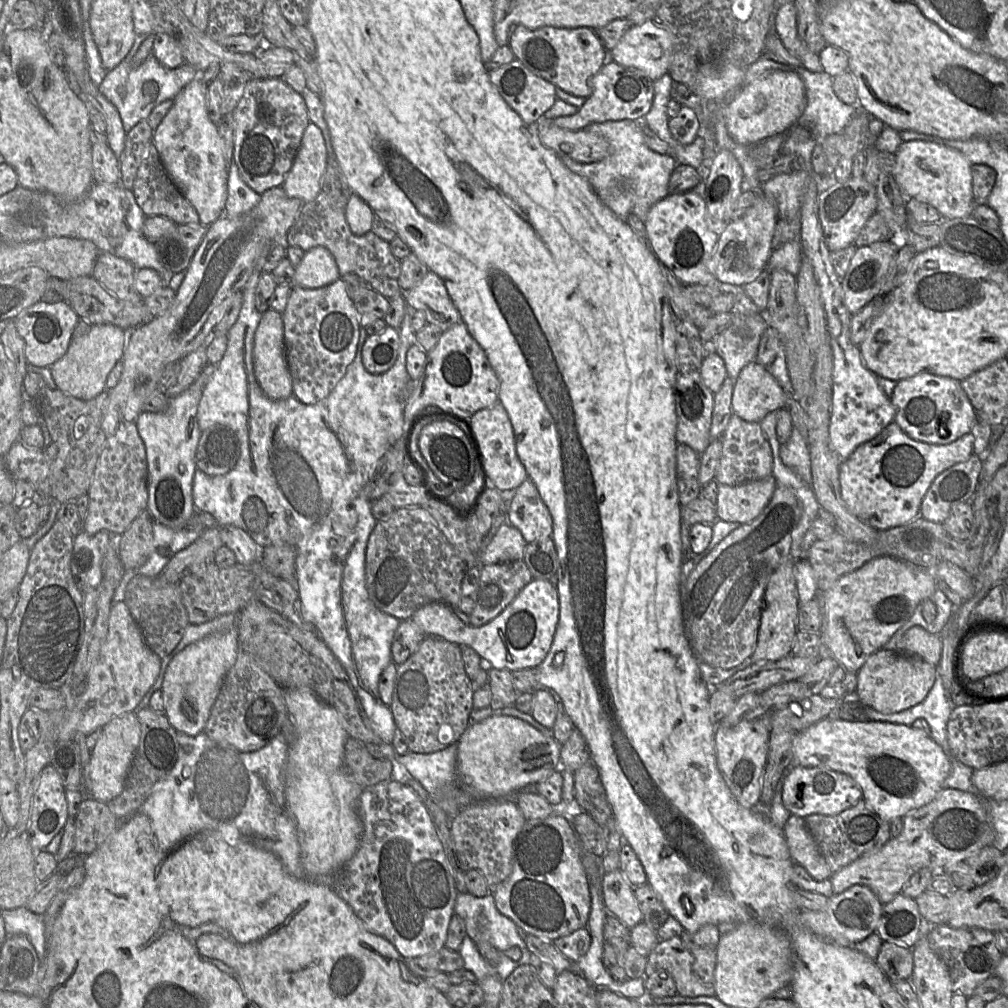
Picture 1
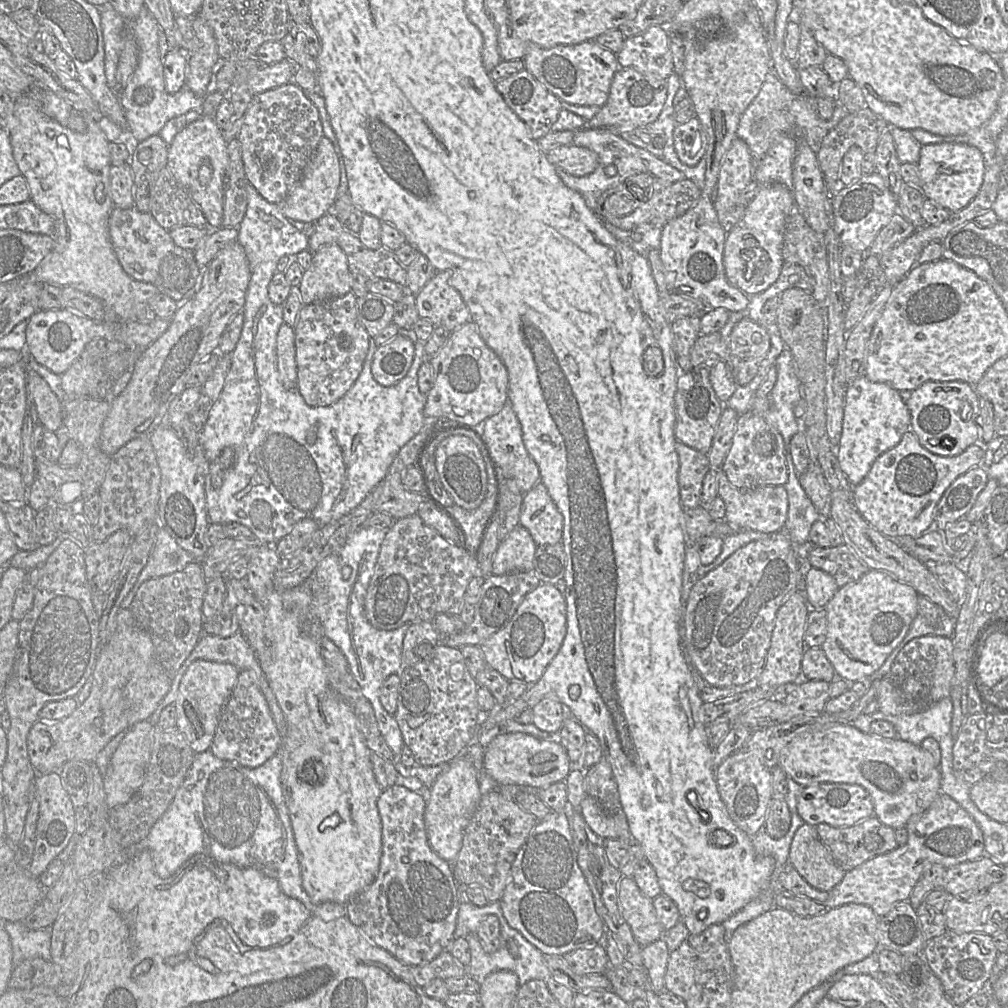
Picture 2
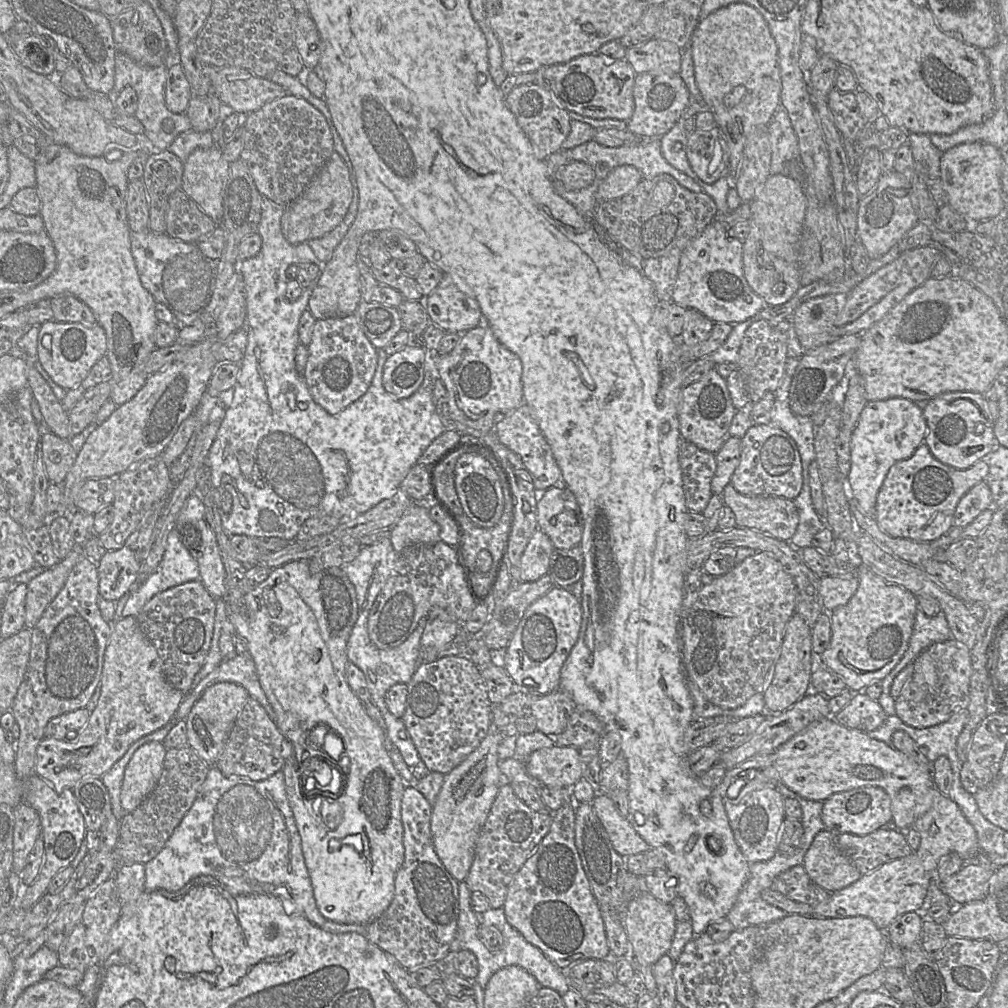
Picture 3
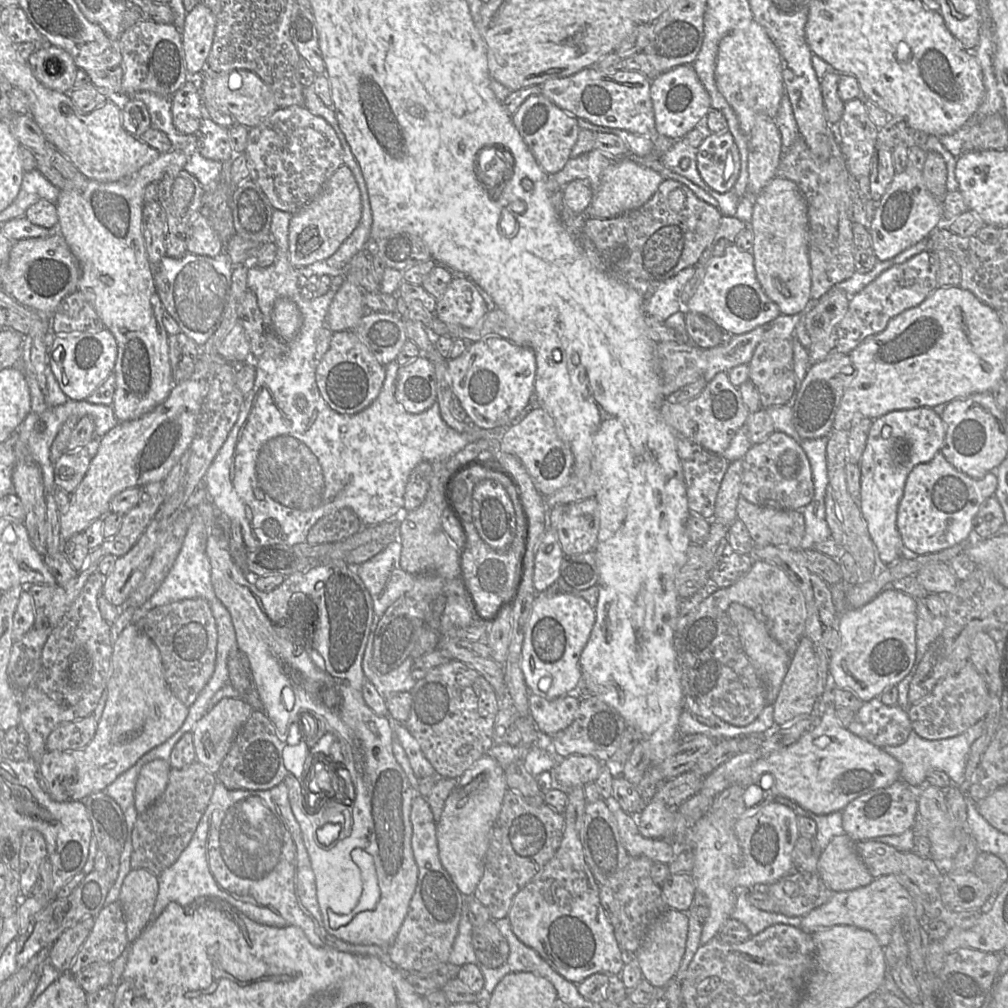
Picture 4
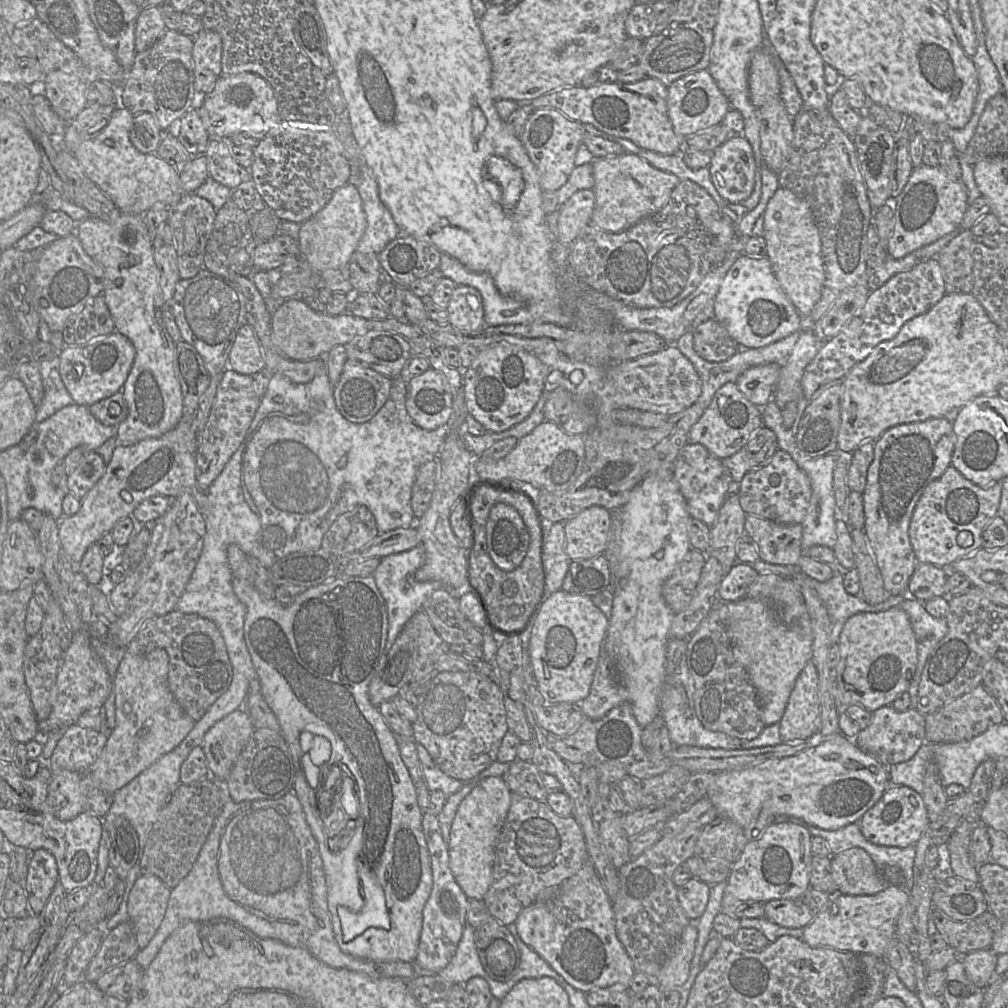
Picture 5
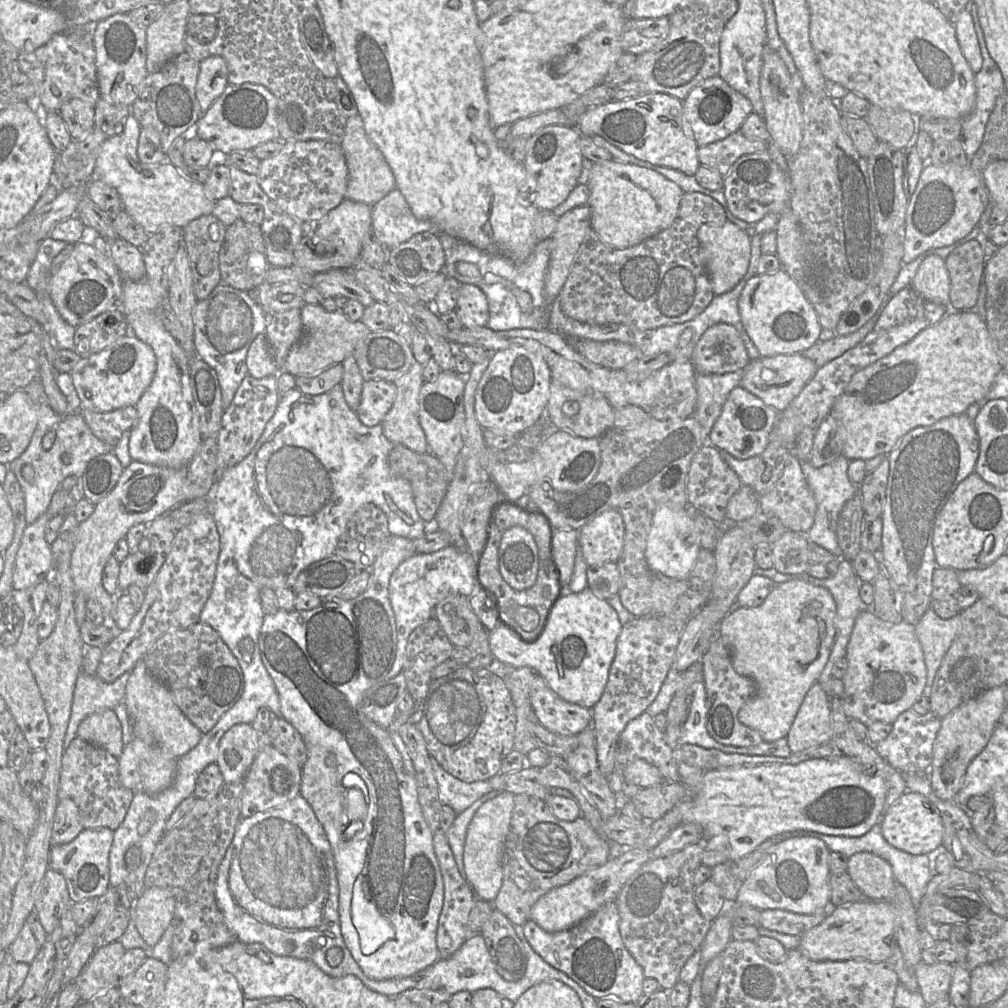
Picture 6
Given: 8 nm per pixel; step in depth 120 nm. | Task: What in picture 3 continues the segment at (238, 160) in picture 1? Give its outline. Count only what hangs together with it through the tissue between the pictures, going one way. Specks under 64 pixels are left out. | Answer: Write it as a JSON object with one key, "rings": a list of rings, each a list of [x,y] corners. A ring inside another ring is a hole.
{"rings":[[[286,93],[283,97],[275,99],[246,115],[240,159],[246,164],[261,195],[276,204],[287,206],[299,197],[334,151],[333,137],[325,117],[318,109],[302,98]]]}

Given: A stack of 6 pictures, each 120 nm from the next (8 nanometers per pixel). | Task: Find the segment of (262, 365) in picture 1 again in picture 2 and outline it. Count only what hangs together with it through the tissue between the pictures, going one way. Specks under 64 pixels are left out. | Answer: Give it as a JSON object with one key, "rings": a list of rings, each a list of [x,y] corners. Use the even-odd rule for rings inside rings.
{"rings":[[[283,323],[276,340],[277,369],[283,387],[287,390],[297,388],[297,364],[295,358],[295,334],[293,328]]]}

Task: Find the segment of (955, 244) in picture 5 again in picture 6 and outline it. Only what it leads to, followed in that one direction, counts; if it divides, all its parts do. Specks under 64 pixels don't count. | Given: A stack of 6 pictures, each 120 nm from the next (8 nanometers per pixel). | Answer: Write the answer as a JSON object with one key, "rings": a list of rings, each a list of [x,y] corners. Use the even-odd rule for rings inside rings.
{"rings":[[[978,239],[957,246],[946,258],[951,310],[974,310],[983,281],[986,257]]]}

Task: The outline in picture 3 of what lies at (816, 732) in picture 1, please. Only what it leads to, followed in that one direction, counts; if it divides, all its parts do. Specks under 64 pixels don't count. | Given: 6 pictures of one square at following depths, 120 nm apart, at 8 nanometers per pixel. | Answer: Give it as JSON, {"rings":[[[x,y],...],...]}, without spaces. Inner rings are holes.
{"rings":[[[832,716],[810,724],[806,729],[790,738],[775,751],[775,768],[780,783],[800,797],[808,800],[824,802],[831,795],[860,788],[873,786],[883,789],[891,799],[892,824],[897,829],[908,829],[915,820],[916,805],[929,788],[935,788],[932,773],[924,769],[908,755],[882,741],[871,738],[867,733],[847,728],[837,723]]]}

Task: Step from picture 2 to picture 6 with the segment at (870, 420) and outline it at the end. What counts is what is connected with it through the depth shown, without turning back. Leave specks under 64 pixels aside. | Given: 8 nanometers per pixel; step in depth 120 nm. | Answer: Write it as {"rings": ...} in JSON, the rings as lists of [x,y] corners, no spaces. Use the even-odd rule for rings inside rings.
{"rings":[[[962,414],[943,418],[930,426],[910,430],[886,456],[889,462],[889,477],[880,517],[883,525],[881,572],[888,577],[895,607],[902,621],[913,626],[930,609],[932,601],[932,575],[938,567],[932,544],[936,516],[958,484],[974,473],[978,455],[979,439],[973,420]]]}

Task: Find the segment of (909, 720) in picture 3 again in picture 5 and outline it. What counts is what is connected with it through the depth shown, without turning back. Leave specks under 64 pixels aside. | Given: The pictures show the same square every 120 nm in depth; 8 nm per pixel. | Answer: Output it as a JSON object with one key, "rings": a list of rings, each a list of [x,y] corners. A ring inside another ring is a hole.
{"rings":[[[981,684],[972,691],[947,702],[937,711],[925,715],[927,742],[952,743],[968,740],[984,732],[992,724],[1005,722],[996,699]]]}

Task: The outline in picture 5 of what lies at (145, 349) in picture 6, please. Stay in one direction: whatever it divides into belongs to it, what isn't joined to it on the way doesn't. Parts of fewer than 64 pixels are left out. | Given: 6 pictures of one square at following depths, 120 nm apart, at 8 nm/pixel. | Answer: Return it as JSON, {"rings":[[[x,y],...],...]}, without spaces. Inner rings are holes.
{"rings":[[[115,331],[83,346],[65,345],[59,351],[59,372],[74,403],[90,406],[122,390],[134,358],[135,347],[132,342]]]}

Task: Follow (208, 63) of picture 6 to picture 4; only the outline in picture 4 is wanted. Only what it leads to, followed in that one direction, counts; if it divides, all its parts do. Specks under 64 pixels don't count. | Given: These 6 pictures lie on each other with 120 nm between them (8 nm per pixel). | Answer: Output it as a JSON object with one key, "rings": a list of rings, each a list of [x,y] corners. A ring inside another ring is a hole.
{"rings":[[[199,3],[187,12],[181,36],[185,66],[190,77],[199,76],[206,69],[215,28],[215,16],[206,5]]]}

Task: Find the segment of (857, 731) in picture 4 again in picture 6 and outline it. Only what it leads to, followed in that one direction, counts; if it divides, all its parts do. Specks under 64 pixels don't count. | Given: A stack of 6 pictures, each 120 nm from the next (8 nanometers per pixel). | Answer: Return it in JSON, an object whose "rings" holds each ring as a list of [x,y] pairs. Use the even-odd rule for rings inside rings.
{"rings":[[[909,709],[897,717],[889,735],[883,741],[874,744],[874,749],[901,773],[928,773],[933,759],[933,744],[940,727],[941,718],[932,711],[920,715]]]}

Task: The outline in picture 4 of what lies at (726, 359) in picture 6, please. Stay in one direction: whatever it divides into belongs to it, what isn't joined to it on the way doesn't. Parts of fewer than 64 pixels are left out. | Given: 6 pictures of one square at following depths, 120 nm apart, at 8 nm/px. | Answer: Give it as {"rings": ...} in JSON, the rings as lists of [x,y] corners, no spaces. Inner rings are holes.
{"rings":[[[685,312],[684,317],[691,343],[703,349],[721,345],[724,331],[714,321],[697,312]]]}

